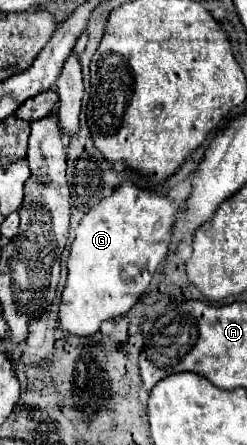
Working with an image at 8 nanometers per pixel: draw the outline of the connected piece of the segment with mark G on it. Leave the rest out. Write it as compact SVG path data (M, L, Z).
M126 180L118 186L110 198L104 198L98 206L90 208L88 214L80 220L76 228L76 238L72 242L72 252L66 258L68 278L62 290L58 320L64 332L84 338L92 336L100 330L100 324L106 320L114 320L124 316L136 304L149 286L158 264L166 258L170 238L172 238L172 224L180 210L180 204L170 200L168 196L152 194L148 190L136 188Z

